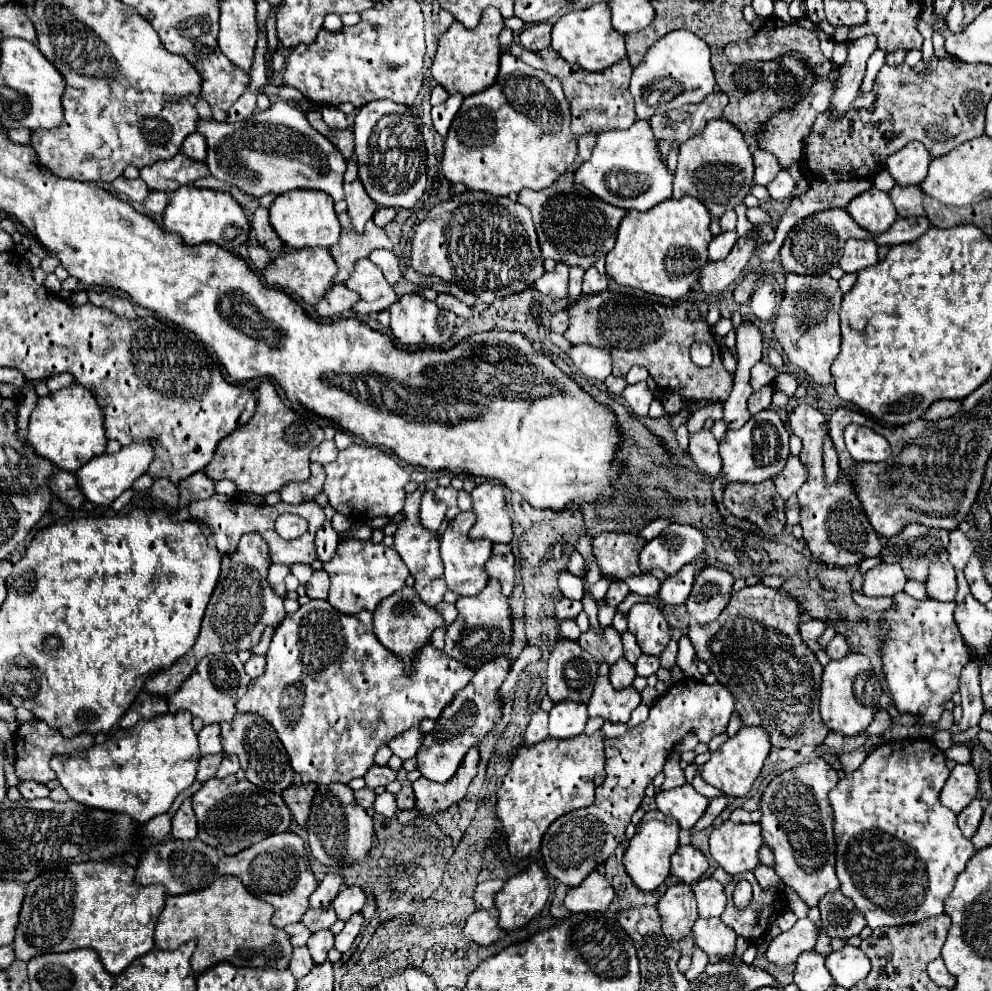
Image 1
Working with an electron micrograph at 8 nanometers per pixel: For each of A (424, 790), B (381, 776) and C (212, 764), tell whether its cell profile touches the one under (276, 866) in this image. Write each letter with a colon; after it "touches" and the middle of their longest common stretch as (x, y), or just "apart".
A: apart
B: apart
C: apart

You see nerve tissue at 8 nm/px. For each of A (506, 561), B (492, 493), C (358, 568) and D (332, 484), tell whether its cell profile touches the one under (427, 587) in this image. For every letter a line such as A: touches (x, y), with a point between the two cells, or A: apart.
A: apart
B: apart
C: touches (402, 560)
D: touches (404, 501)

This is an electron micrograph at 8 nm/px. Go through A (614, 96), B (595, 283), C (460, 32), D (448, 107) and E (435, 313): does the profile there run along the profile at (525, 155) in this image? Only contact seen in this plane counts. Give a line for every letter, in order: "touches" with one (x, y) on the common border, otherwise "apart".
A: touches (555, 78)
B: apart
C: touches (492, 84)
D: touches (453, 118)
E: apart

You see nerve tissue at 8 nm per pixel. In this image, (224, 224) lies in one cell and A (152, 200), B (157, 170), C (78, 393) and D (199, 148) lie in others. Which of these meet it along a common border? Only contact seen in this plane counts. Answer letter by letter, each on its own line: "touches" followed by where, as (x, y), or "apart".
A: touches (166, 204)
B: touches (180, 186)
C: apart
D: apart

